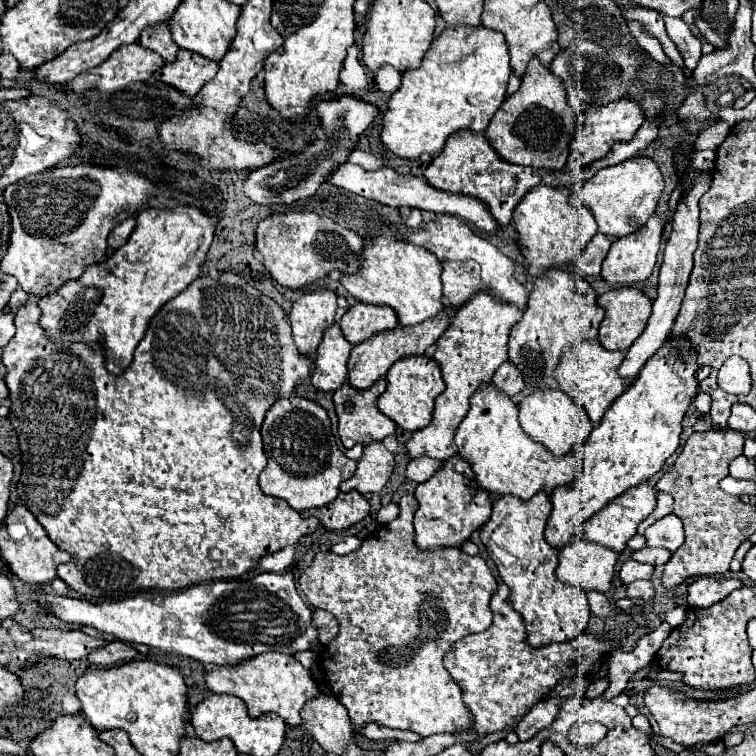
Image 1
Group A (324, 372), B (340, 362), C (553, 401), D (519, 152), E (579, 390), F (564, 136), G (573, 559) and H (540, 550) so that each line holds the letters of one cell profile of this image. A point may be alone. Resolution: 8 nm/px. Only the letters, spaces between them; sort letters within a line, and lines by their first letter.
A B
C
D F
E
G
H

